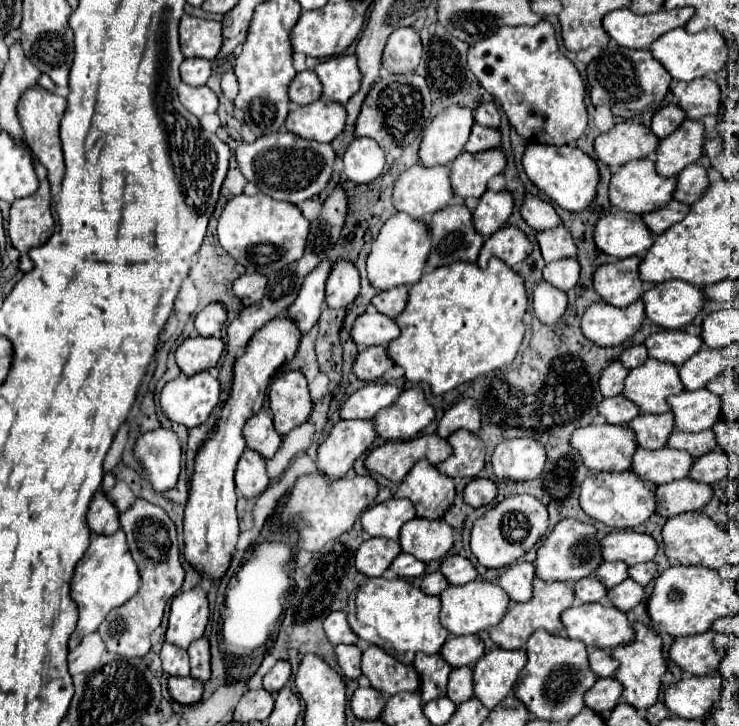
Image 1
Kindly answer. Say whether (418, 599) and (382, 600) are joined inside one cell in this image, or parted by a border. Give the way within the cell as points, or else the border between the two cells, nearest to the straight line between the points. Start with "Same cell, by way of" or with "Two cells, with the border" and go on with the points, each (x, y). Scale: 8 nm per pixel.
Same cell, by way of (401, 602)

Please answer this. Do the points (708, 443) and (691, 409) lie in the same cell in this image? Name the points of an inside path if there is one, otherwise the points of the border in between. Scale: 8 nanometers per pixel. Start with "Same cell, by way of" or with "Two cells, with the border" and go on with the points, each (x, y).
Two cells, with the border (675, 430), (685, 431), (688, 433), (699, 433), (700, 431), (712, 430)

